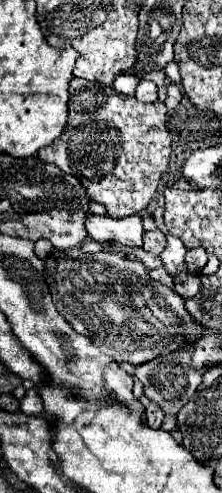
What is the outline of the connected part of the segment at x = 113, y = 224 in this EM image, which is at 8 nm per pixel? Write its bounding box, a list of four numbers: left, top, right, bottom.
[85,215,143,247]

